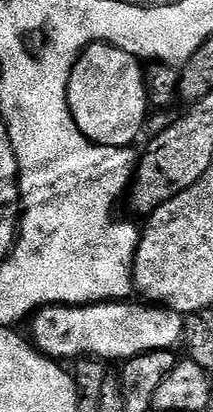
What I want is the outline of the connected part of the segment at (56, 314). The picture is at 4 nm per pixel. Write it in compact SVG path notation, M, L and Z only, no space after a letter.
M111 299L91 305L46 305L30 318L31 344L53 359L93 358L104 363L123 363L150 351L175 350L183 342L185 314L155 303L128 304L132 303Z

